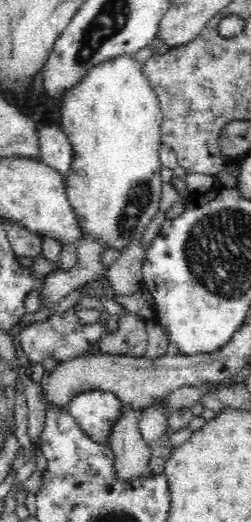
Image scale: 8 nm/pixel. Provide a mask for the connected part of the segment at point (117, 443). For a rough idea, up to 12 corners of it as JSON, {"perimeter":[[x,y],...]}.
{"perimeter":[[124,406],[109,444],[115,475],[147,473],[151,449],[133,408]]}

